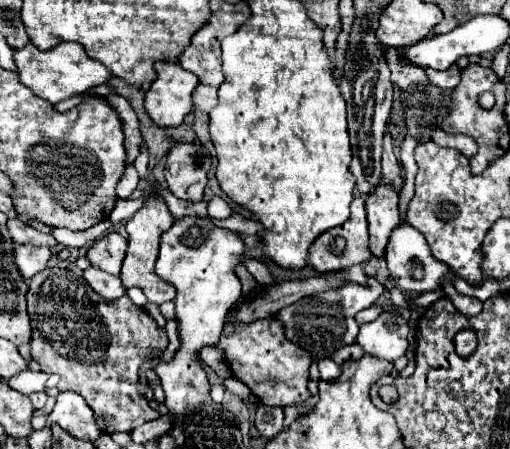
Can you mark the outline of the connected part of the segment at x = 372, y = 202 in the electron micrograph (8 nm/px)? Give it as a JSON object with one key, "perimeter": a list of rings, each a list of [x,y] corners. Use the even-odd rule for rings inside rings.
{"perimeter":[[[378,183],[372,195],[366,195],[366,213],[370,227],[370,249],[374,255],[384,255],[390,231],[400,223],[398,193],[392,185]]]}

